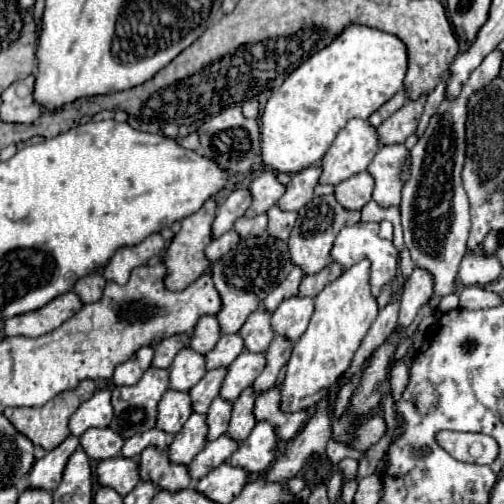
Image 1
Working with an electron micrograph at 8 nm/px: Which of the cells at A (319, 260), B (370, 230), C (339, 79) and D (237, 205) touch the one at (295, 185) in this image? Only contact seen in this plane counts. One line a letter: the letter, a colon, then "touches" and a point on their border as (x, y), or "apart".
A: touches (306, 203)
B: apart
C: touches (305, 168)
D: apart

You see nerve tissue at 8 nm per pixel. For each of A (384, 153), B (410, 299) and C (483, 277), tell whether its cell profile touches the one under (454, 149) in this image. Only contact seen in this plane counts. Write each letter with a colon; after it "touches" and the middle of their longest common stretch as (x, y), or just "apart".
A: touches (406, 178)
B: touches (430, 274)
C: touches (457, 270)

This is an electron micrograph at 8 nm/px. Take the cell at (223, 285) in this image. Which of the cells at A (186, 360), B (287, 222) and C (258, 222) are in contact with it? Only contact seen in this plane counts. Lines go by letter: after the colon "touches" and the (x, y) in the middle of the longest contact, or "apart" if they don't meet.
A: apart
B: touches (275, 236)
C: touches (252, 235)

